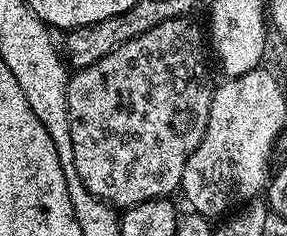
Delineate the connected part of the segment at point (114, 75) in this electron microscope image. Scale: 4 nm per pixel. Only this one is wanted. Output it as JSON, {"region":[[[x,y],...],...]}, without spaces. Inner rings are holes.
{"region":[[[188,16],[170,18],[150,30],[146,34],[138,34],[138,38],[130,38],[118,50],[110,50],[106,58],[98,58],[85,68],[77,68],[68,78],[68,117],[70,118],[70,142],[74,150],[74,170],[78,170],[78,176],[99,200],[105,200],[117,210],[125,210],[134,205],[147,200],[158,199],[160,197],[171,197],[172,191],[175,193],[182,182],[182,170],[186,170],[186,162],[194,150],[198,150],[198,142],[202,142],[202,134],[206,134],[206,122],[210,118],[210,102],[214,91],[214,79],[208,73],[208,60],[204,57],[206,52],[206,32],[200,28]]]}

